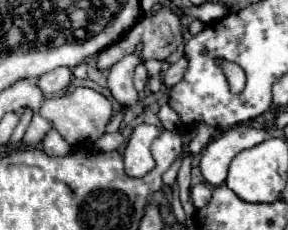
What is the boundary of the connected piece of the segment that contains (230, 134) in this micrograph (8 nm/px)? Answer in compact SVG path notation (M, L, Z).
M241 123L241 125L225 129L215 139L211 139L211 143L205 147L201 161L199 161L201 175L213 187L223 185L227 179L229 163L233 161L233 157L237 153L241 153L243 149L249 149L249 147L263 143L265 139L267 139L267 131L255 129L251 125Z

